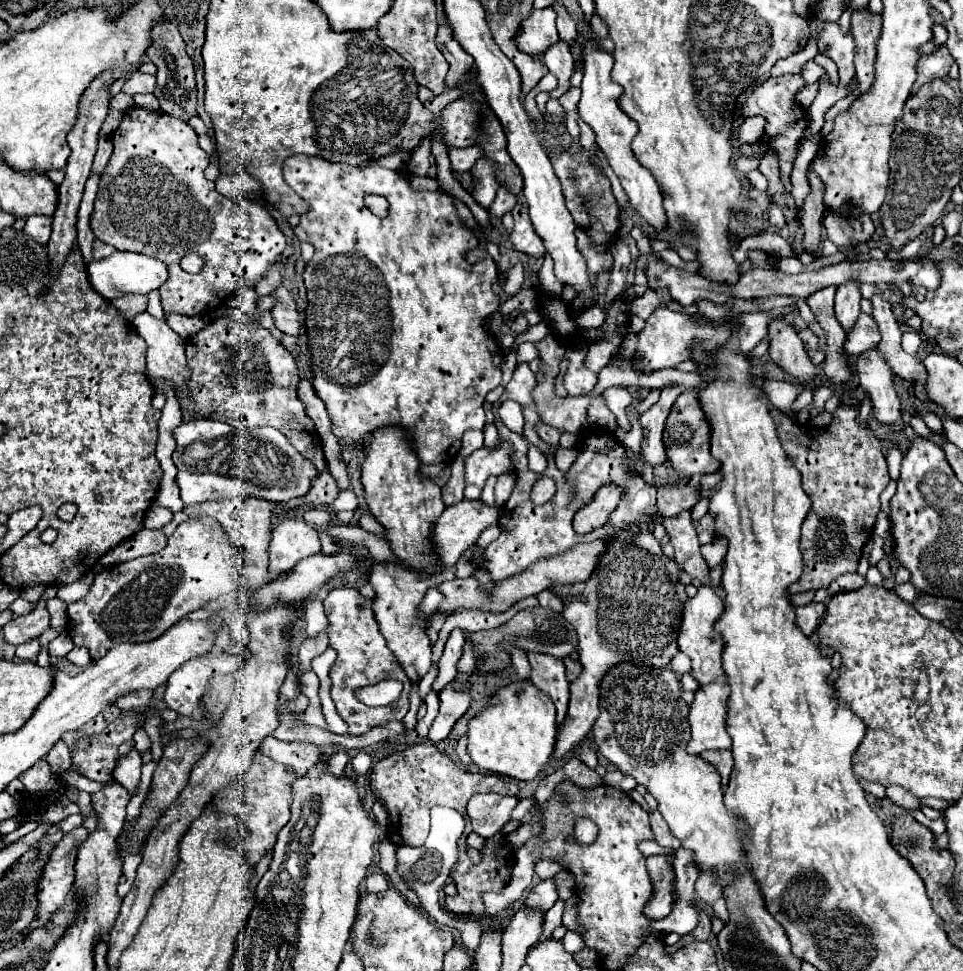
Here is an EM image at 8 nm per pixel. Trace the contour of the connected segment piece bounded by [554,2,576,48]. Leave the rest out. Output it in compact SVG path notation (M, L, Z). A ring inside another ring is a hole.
M554 2L554 10L558 14L558 20L556 20L558 22L558 36L560 36L562 42L566 42L572 48L574 38L576 38L576 24L574 24L572 16L558 2Z

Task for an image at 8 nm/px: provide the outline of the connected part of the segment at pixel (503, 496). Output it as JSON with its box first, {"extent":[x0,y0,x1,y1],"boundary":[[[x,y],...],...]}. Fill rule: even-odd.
{"extent":[494,474,516,508],"boundary":[[[502,474],[502,476],[498,478],[496,490],[494,490],[498,508],[502,508],[502,504],[510,498],[510,494],[512,494],[512,490],[514,490],[514,484],[516,484],[516,476],[514,476],[514,474]]]}

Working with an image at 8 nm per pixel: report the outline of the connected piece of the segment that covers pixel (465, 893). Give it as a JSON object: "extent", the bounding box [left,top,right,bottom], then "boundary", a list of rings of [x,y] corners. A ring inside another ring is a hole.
{"extent":[446,820,512,916],"boundary":[[[470,820],[466,822],[466,830],[462,836],[462,844],[460,844],[460,854],[458,854],[458,862],[452,866],[452,880],[458,888],[458,894],[452,898],[446,898],[446,908],[452,914],[472,914],[472,916],[482,916],[484,914],[484,904],[482,904],[482,894],[484,892],[498,892],[502,890],[508,882],[510,882],[510,872],[512,872],[512,858],[498,858],[502,856],[502,850],[506,850],[506,836],[496,834],[494,838],[488,840],[488,846],[482,850],[482,862],[480,864],[472,864],[470,858],[466,856],[466,836],[470,834]]]}

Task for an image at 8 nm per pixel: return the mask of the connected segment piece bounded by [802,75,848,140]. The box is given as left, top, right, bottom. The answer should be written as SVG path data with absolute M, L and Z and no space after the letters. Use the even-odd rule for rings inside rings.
M827 75L818 80L819 90L818 94L808 108L808 118L810 124L806 130L806 136L802 140L806 140L810 134L816 134L821 131L824 125L824 115L829 108L831 108L837 101L843 99L848 95L848 87L839 88L834 86Z

